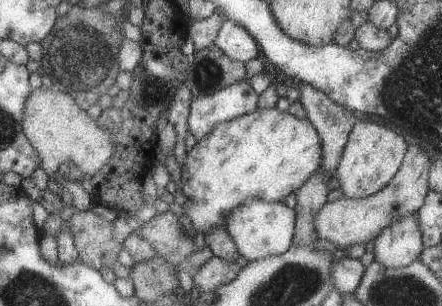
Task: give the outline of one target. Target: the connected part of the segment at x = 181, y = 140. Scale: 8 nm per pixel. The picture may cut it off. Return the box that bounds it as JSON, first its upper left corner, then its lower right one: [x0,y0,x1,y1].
[166,82,192,166]

